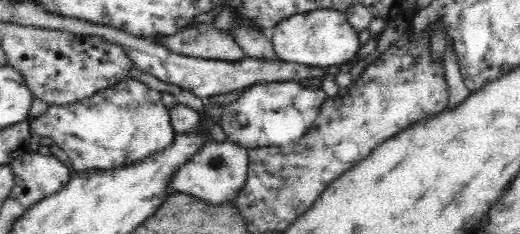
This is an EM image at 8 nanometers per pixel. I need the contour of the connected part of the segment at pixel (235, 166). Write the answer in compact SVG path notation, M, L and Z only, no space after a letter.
M207 142L200 152L197 152L181 169L175 173L172 192L195 196L209 204L218 205L234 201L239 191L244 187L248 171L248 150L240 145L224 142Z

